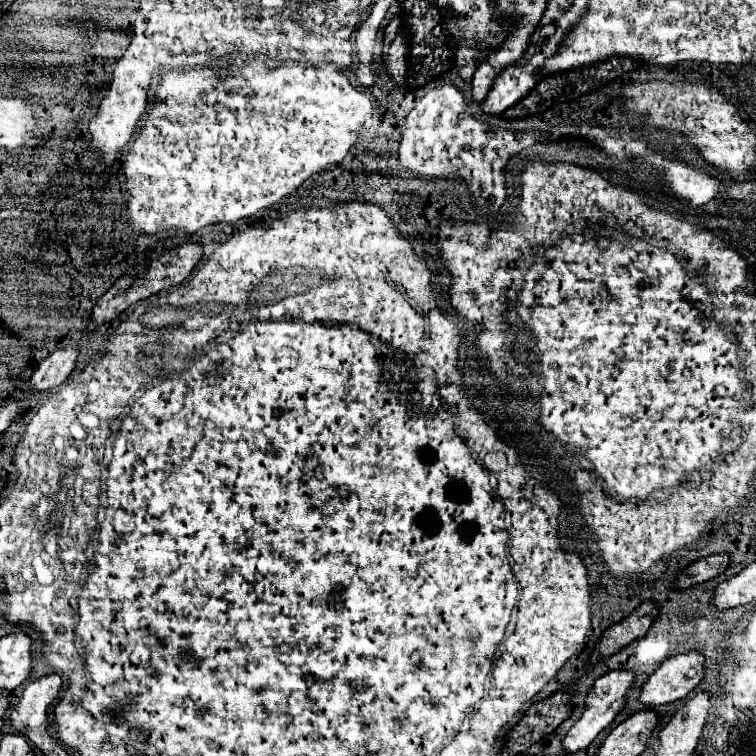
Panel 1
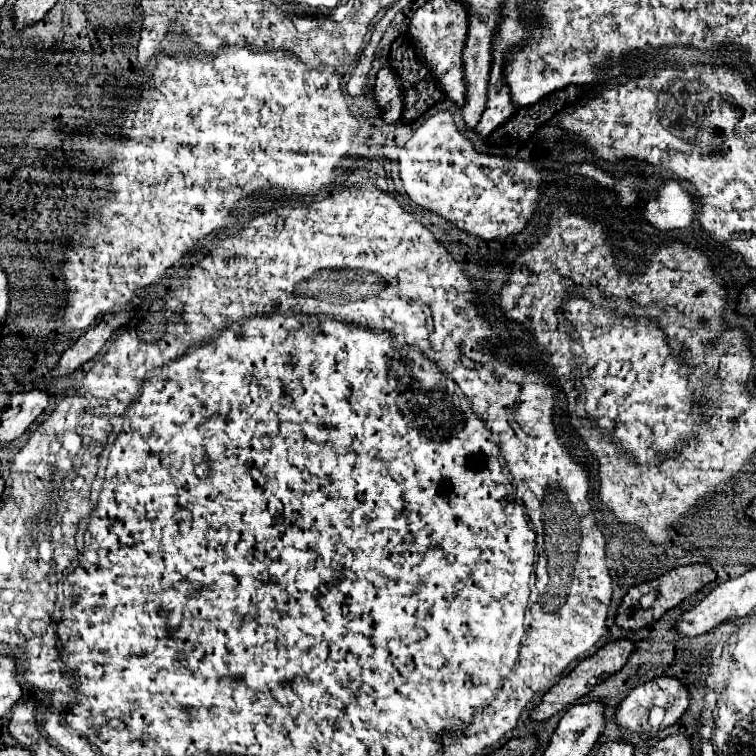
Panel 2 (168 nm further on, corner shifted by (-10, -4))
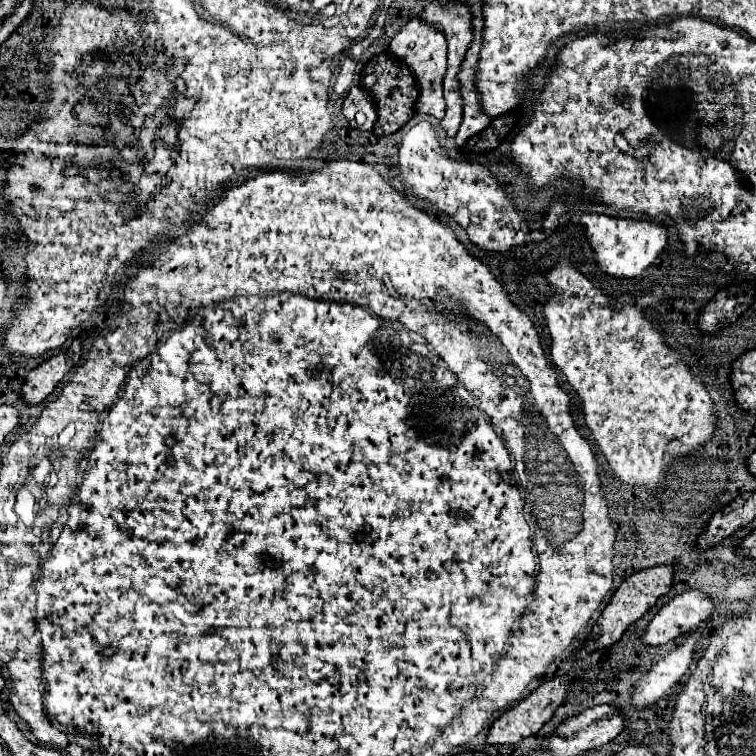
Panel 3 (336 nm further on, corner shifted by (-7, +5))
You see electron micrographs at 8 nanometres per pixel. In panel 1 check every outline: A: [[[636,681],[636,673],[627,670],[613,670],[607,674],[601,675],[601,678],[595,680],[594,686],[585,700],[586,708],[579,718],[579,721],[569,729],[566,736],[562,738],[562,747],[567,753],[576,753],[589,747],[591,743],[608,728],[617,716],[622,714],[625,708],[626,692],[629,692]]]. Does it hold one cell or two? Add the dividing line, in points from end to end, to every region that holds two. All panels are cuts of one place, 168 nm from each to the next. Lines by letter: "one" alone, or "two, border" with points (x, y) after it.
A: one

